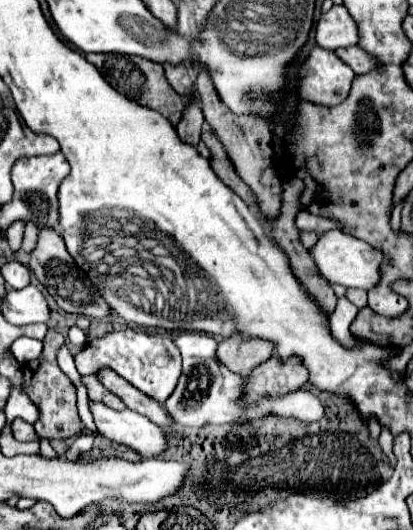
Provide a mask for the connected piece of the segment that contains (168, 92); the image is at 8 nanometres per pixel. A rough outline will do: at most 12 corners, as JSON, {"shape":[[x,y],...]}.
{"shape":[[125,54],[85,56],[129,100],[173,126],[187,104],[163,64]]}

